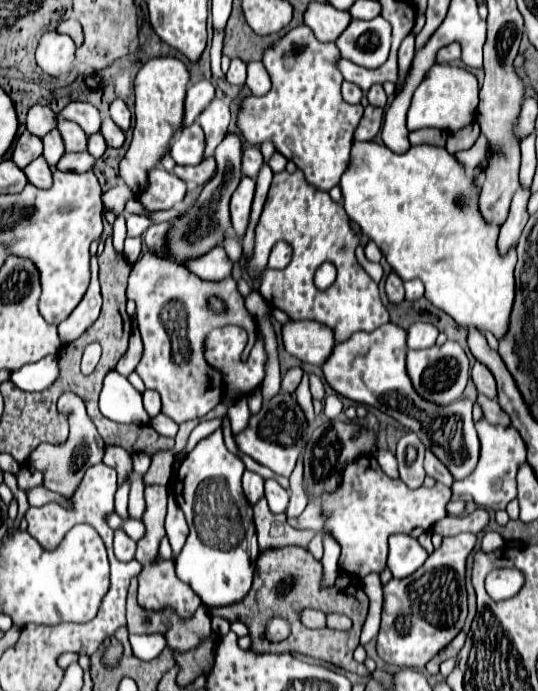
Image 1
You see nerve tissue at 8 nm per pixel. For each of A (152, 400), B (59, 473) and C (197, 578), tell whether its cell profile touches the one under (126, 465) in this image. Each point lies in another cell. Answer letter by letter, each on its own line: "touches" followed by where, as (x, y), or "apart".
A: apart
B: touches (104, 454)
C: apart

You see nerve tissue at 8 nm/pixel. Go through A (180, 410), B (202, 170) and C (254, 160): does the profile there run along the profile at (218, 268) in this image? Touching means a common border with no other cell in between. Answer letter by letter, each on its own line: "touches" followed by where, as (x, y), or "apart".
A: touches (205, 279)
B: apart
C: apart

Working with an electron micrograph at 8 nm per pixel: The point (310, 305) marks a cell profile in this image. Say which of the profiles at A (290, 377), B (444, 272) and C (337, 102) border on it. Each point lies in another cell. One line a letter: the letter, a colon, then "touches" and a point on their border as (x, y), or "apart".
A: apart
B: touches (345, 211)
C: touches (311, 183)

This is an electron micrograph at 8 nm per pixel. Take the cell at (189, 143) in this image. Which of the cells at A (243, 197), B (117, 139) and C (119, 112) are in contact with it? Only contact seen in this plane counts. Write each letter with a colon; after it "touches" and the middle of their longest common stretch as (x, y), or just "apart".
A: apart
B: apart
C: apart

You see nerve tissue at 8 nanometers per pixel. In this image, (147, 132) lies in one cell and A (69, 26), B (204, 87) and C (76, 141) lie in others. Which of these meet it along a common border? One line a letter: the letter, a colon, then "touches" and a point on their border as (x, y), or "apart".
A: apart
B: touches (184, 105)
C: apart

